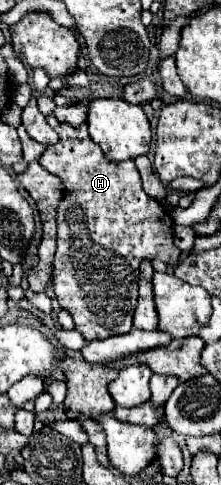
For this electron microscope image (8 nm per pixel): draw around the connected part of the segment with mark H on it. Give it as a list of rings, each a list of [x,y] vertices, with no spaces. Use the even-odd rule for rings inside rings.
[[[60,124],[56,128],[60,142],[48,146],[40,156],[40,164],[64,184],[62,200],[58,202],[58,246],[52,264],[52,286],[60,302],[60,308],[68,310],[74,318],[76,330],[86,340],[104,340],[114,334],[126,334],[132,330],[132,316],[138,300],[138,266],[142,260],[162,260],[164,264],[176,264],[182,256],[174,244],[174,222],[170,212],[142,190],[140,174],[134,162],[110,162],[102,148],[88,136],[86,124],[72,128]]]

